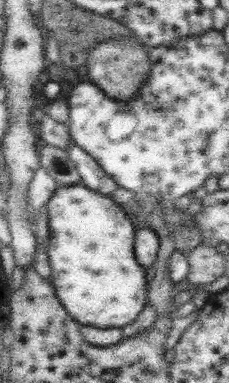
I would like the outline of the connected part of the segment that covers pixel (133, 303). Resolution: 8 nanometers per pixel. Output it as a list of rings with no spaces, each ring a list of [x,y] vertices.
[[[84,183],[56,188],[47,204],[49,246],[48,261],[52,269],[52,285],[58,301],[68,315],[80,325],[100,329],[123,328],[132,324],[147,302],[146,270],[135,256],[137,228],[126,211],[112,197],[100,194]]]

